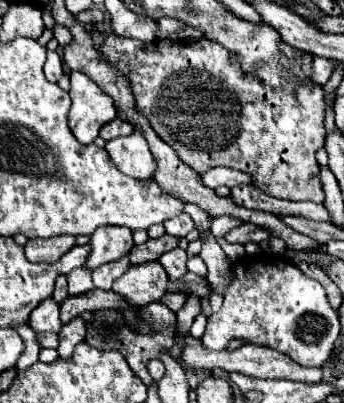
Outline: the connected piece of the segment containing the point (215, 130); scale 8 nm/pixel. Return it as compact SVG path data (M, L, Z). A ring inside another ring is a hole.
M109 32L99 46L99 52L109 64L113 64L119 72L123 72L123 76L129 78L131 92L135 96L135 108L197 174L203 174L215 166L227 166L251 174L253 186L273 198L311 200L323 204L319 166L315 162L315 152L323 148L325 142L325 98L319 86L293 88L289 84L281 90L267 88L265 84L251 80L251 76L243 76L243 72L239 72L239 64L227 56L227 50L219 48L219 44L211 44L207 38L191 44L177 40L157 40L143 44L139 40Z

